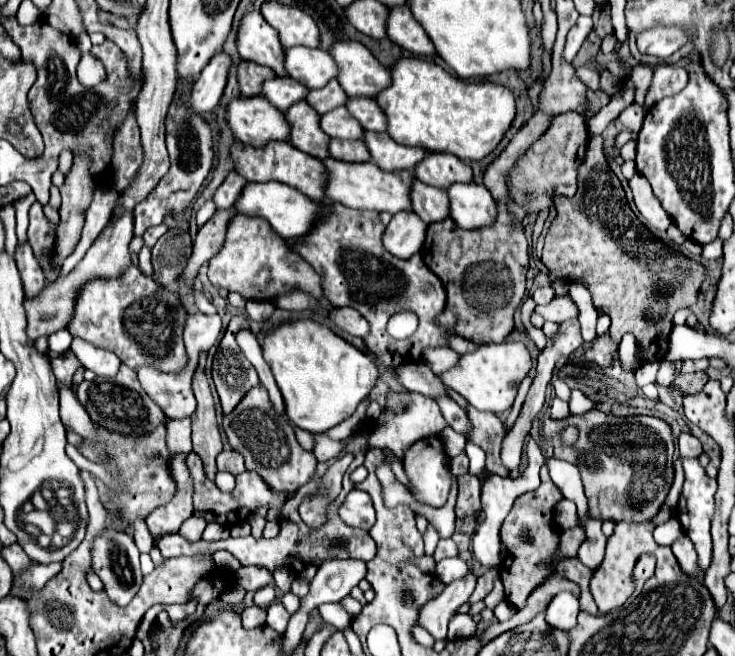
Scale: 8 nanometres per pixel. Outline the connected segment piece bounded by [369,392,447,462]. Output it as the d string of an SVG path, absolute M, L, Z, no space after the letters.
M393 392L393 394L389 394L385 414L379 416L379 420L377 420L377 430L369 438L369 447L389 448L403 462L409 446L413 446L417 440L421 440L425 436L439 434L443 428L447 428L447 422L433 398L425 398L415 392Z

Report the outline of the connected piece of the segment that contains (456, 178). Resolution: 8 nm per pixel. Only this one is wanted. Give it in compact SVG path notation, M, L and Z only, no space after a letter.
M431 152L419 166L415 166L415 176L429 186L447 190L455 182L471 182L471 166L453 154Z

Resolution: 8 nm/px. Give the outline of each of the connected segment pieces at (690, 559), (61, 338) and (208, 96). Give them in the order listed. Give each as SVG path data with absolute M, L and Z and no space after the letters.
M681 536L673 546L671 546L675 558L679 560L679 566L683 568L683 572L695 576L699 574L699 564L697 564L697 554L695 548L691 546L691 540L687 536Z
M63 328L63 330L57 330L55 334L51 334L51 336L49 336L49 350L51 350L51 352L57 352L57 354L61 354L61 352L69 350L69 346L71 346L71 340L73 340L73 336L69 334L69 330L67 330L67 328Z
M219 52L215 58L211 58L211 62L203 68L201 76L197 78L197 82L193 84L193 90L191 90L191 98L189 98L189 108L203 116L207 112L211 112L221 94L223 94L223 88L227 84L227 70L229 70L229 64L231 64L231 58L223 52Z

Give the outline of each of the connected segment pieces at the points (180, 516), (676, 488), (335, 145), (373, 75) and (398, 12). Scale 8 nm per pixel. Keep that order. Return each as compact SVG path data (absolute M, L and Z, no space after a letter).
M177 454L171 460L171 472L177 482L175 498L147 516L151 534L175 534L179 526L193 514L193 478L187 470L187 454Z
M681 462L675 464L675 480L673 480L673 486L669 490L669 496L667 496L667 504L671 510L675 510L677 506L681 492L683 488L683 468L681 468Z
M341 138L329 140L329 154L331 158L339 158L343 162L367 162L371 160L371 154L363 140L359 142L347 142Z
M335 42L329 54L339 66L337 80L347 96L375 98L391 82L389 70L361 42Z
M407 4L391 8L385 28L387 28L387 36L391 42L399 44L401 48L405 48L413 54L427 56L427 54L435 52L435 48L431 46L431 40L427 38L425 30L419 26L419 22L415 22Z

